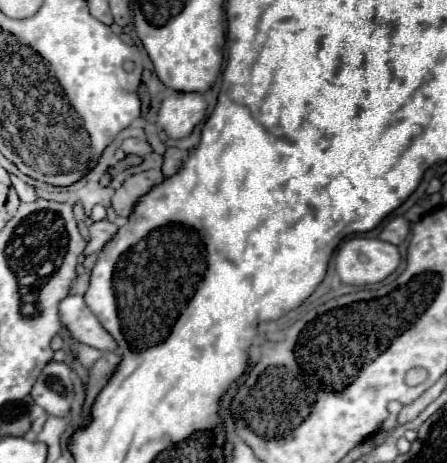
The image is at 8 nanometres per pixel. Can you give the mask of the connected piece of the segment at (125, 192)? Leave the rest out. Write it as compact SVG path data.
M147 169L143 173L133 173L129 175L123 185L115 191L115 195L111 197L111 207L115 209L115 213L119 217L129 217L135 201L145 195L155 183L159 183L163 179L161 169Z

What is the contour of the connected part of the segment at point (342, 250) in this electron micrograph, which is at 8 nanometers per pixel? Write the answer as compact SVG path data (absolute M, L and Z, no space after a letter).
M353 237L339 247L335 267L347 285L379 283L399 267L399 249L381 239Z

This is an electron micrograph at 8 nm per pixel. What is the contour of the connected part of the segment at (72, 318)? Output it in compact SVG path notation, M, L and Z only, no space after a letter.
M67 295L59 303L59 317L63 329L73 341L85 343L101 351L117 349L117 343L113 343L113 337L101 327L99 319L89 311L81 295Z

